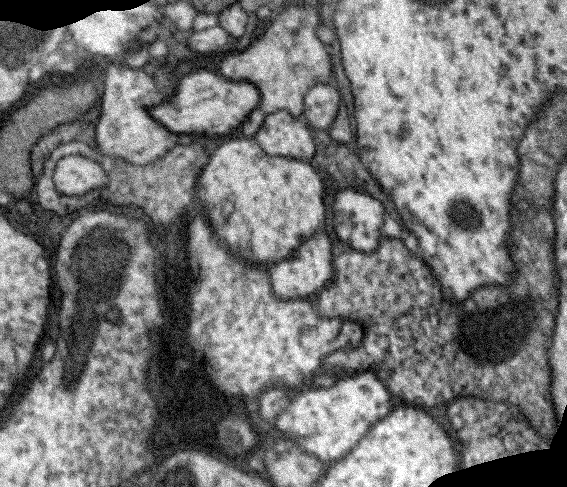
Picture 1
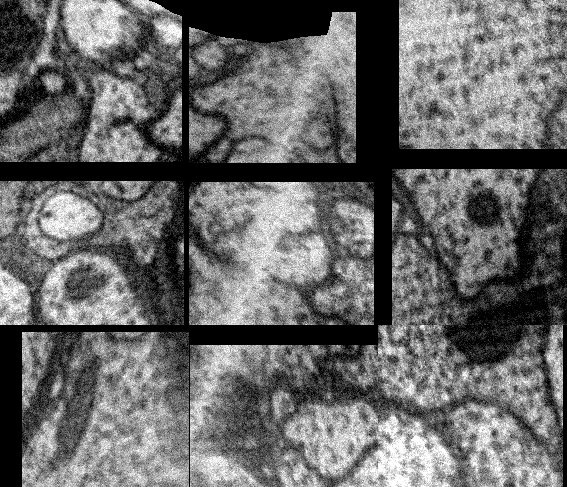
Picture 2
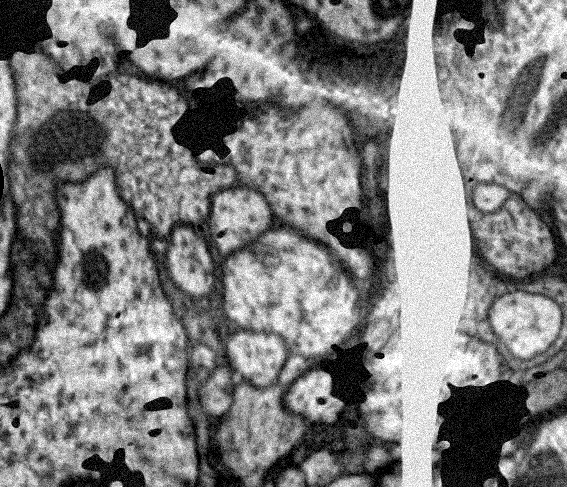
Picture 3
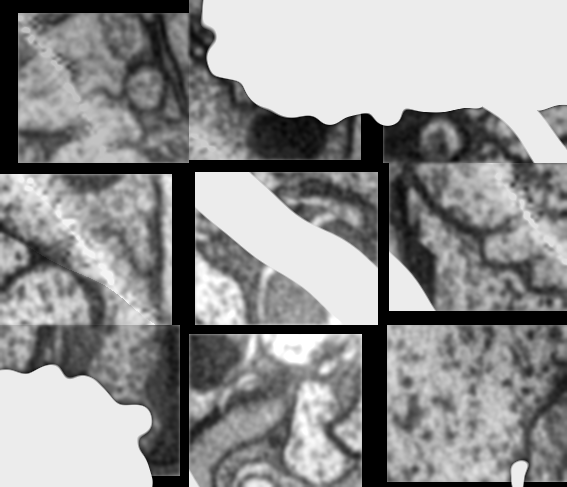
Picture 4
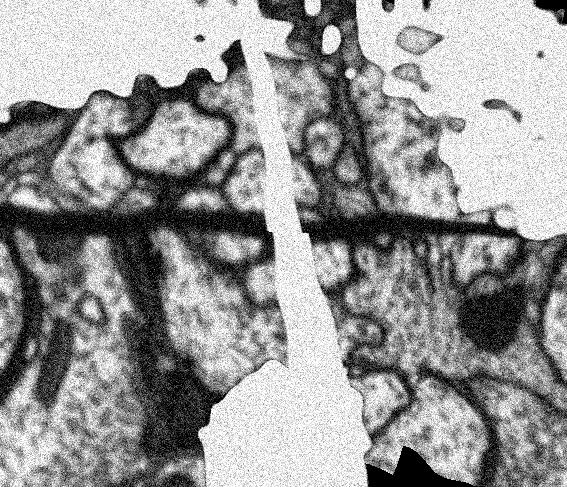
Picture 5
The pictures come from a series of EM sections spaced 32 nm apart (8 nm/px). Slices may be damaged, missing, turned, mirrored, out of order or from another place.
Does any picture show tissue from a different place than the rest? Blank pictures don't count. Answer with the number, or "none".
none

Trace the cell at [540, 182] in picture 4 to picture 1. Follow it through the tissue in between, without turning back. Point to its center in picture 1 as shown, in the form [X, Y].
[358, 217]

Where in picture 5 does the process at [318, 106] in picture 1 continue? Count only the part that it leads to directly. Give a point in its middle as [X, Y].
[323, 139]

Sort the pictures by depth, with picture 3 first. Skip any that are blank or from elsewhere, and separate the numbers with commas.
3, 2, 5, 1, 4

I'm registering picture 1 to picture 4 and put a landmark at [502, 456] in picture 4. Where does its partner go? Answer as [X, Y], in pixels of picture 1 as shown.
[496, 168]

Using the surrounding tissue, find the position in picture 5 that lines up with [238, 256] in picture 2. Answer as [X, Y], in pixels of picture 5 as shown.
[208, 239]

